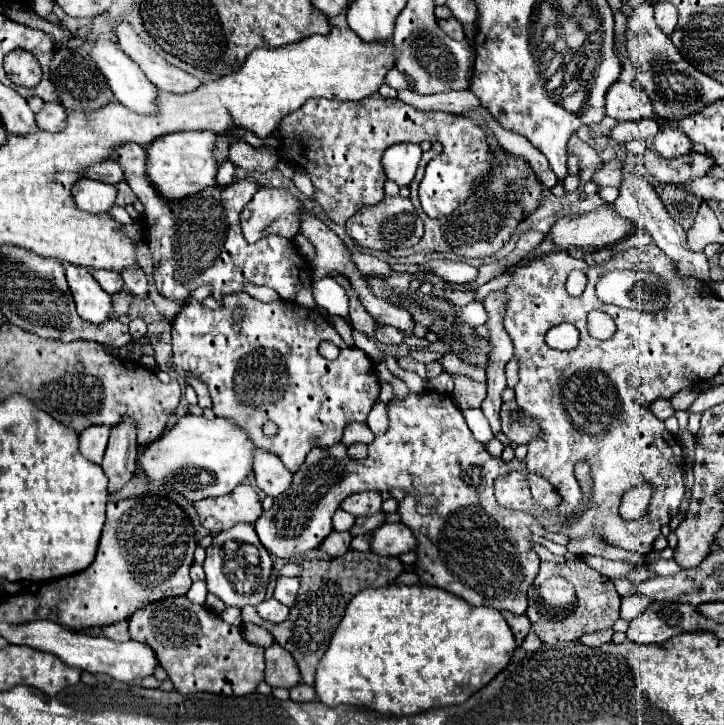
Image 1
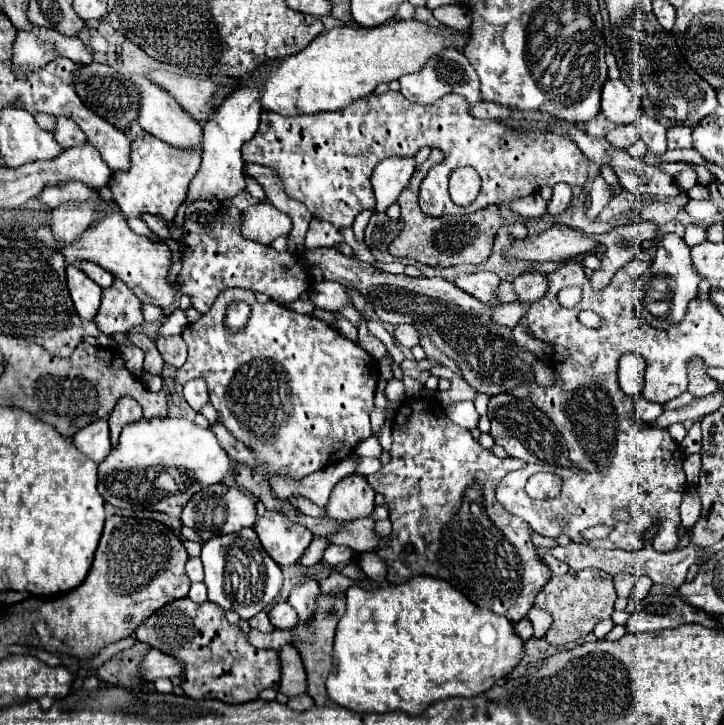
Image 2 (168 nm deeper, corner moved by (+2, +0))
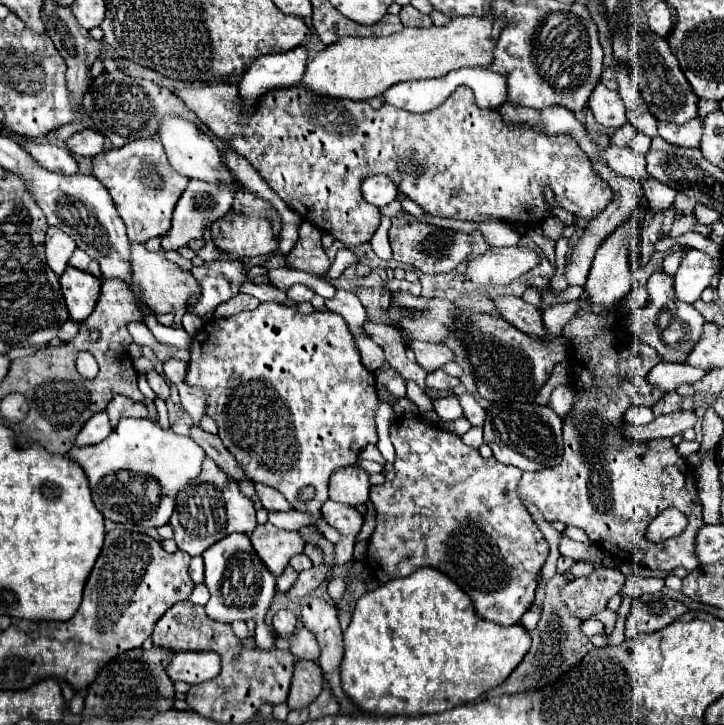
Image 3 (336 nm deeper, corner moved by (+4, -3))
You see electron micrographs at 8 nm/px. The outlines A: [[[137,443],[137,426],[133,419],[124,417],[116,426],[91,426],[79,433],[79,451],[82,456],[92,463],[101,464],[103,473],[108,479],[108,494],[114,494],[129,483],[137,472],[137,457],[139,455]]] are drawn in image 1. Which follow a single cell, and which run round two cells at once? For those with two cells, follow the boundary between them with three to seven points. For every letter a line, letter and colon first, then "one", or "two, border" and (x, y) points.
A: two, border (111, 428), (105, 446), (101, 464)

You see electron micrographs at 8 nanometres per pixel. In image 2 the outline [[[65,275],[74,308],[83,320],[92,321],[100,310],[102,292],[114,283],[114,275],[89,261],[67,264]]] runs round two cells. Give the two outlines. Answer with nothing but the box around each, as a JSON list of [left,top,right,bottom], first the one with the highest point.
[[76,261,114,290],[65,264,103,320]]

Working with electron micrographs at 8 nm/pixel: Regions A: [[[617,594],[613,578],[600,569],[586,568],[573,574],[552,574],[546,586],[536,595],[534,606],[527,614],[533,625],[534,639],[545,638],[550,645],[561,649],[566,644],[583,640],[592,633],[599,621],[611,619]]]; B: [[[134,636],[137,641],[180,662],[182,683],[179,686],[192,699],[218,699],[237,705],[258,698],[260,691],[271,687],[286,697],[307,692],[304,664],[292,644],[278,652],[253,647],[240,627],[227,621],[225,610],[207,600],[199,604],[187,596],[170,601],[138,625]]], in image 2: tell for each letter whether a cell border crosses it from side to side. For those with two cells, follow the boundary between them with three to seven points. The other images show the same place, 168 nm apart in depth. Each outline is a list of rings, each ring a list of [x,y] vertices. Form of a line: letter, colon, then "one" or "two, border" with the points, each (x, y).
A: two, border (534, 606), (545, 610), (552, 619), (544, 633), (545, 637)
B: two, border (277, 652), (280, 668), (277, 688)

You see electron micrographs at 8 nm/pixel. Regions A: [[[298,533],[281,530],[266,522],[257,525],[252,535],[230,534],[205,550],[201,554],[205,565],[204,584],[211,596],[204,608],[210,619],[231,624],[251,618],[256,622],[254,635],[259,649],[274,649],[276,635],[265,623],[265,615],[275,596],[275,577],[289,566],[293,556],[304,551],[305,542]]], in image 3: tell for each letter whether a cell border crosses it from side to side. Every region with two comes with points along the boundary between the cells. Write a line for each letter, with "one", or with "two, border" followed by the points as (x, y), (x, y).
A: two, border (249, 535), (249, 541), (255, 554), (274, 577)

